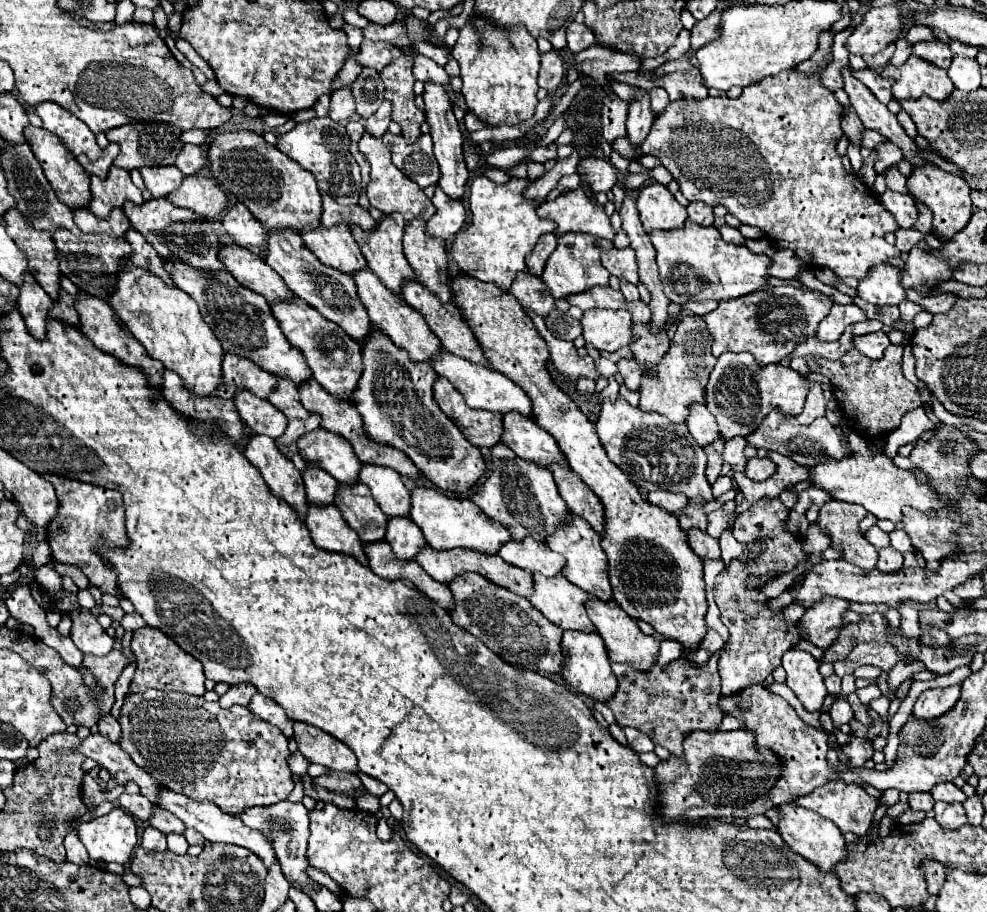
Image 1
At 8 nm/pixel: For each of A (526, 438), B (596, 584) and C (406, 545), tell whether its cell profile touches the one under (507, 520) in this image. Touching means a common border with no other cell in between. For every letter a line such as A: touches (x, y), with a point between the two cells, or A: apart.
A: touches (520, 456)
B: touches (556, 527)
C: apart

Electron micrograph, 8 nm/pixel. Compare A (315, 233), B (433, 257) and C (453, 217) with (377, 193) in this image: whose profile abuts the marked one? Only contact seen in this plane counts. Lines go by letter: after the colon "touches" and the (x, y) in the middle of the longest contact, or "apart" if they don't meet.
A: apart
B: touches (416, 217)
C: touches (434, 208)

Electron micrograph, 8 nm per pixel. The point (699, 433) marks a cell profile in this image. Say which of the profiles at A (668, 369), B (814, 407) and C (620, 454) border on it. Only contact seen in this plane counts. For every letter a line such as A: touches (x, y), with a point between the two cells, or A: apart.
A: touches (690, 405)
B: apart
C: touches (692, 436)

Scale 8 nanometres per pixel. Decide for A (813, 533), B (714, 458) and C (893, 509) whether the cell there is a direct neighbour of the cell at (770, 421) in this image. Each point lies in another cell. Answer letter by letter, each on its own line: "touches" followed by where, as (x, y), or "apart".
A: apart
B: apart
C: touches (834, 458)

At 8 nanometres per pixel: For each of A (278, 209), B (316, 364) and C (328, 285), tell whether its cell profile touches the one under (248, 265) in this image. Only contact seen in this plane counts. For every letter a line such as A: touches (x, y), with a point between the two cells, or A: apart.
A: apart
B: touches (282, 300)
C: touches (279, 275)

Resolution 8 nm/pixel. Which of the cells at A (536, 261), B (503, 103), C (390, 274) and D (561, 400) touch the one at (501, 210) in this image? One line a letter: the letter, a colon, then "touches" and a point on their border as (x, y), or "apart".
A: touches (532, 250)
B: apart
C: apart
D: touches (486, 282)

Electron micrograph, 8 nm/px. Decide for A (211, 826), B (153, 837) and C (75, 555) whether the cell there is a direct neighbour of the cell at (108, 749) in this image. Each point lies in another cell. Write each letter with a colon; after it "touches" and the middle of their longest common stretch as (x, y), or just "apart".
A: touches (158, 796)
B: apart
C: apart

